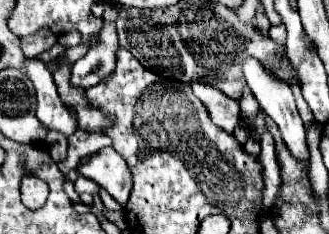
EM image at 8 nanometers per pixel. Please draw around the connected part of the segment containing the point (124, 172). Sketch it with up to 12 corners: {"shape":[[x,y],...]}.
{"shape":[[111,147],[79,163],[77,171],[99,183],[123,207],[131,171]]}

